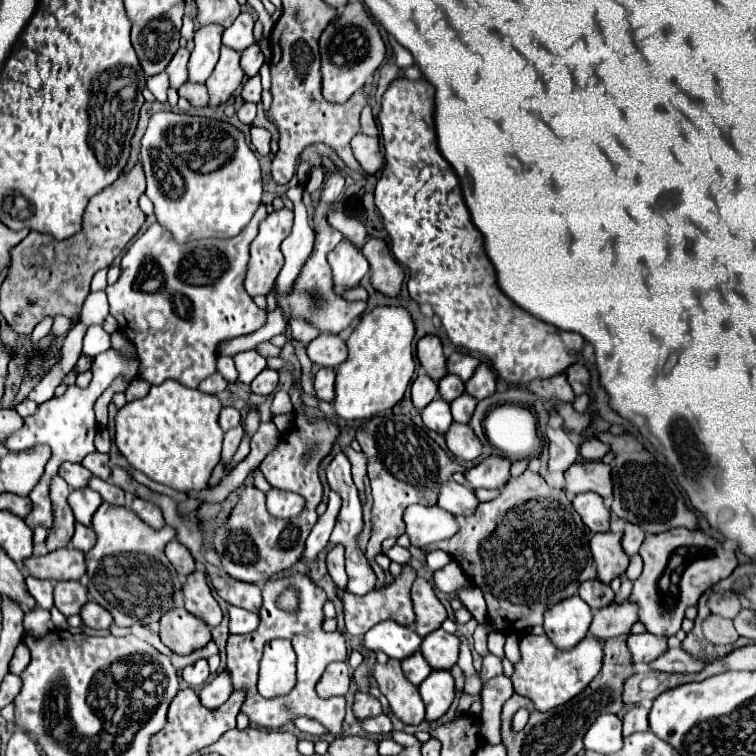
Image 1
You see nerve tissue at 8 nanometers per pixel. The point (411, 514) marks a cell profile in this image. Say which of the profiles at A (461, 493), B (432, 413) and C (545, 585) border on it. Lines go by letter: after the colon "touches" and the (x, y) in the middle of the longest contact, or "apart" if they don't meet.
A: touches (444, 509)
B: apart
C: touches (445, 538)

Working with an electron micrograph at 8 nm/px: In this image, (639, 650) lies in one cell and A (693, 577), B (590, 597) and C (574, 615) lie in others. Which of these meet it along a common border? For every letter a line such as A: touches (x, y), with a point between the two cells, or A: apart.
A: touches (656, 634)
B: apart
C: apart

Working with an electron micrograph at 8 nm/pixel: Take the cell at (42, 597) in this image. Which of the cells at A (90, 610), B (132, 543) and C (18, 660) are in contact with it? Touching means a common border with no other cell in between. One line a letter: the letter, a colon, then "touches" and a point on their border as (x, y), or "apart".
A: apart
B: apart
C: apart

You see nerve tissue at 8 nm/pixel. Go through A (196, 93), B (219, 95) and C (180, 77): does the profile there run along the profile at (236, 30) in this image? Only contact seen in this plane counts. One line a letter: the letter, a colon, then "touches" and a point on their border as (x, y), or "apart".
A: apart
B: touches (231, 48)
C: apart

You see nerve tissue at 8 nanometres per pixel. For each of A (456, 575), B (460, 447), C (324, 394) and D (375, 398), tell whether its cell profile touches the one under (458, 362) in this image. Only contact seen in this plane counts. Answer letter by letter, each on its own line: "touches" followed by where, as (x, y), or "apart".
A: apart
B: apart
C: apart
D: apart

